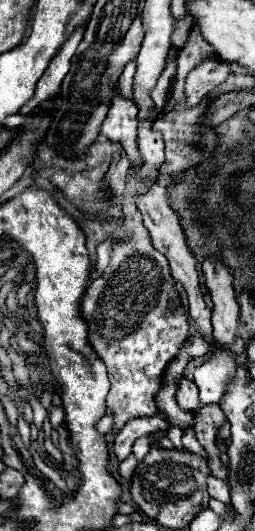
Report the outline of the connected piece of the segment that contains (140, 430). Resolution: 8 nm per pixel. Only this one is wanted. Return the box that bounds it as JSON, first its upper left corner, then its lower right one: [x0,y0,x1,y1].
[113,413,165,461]

